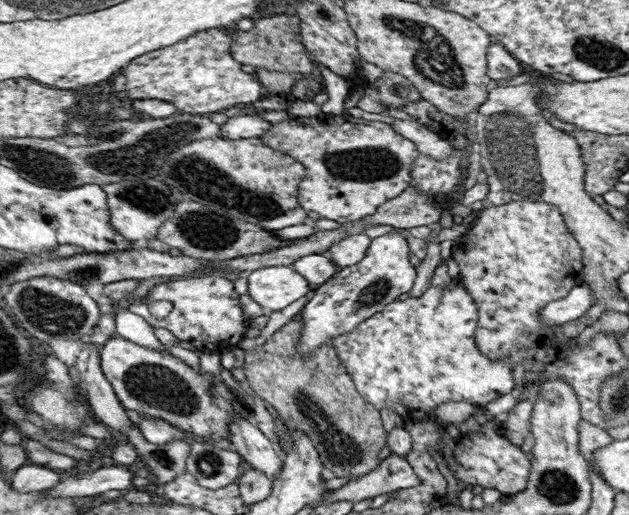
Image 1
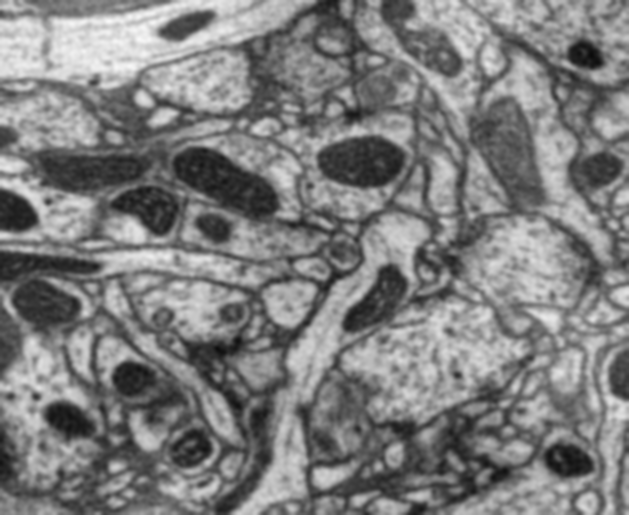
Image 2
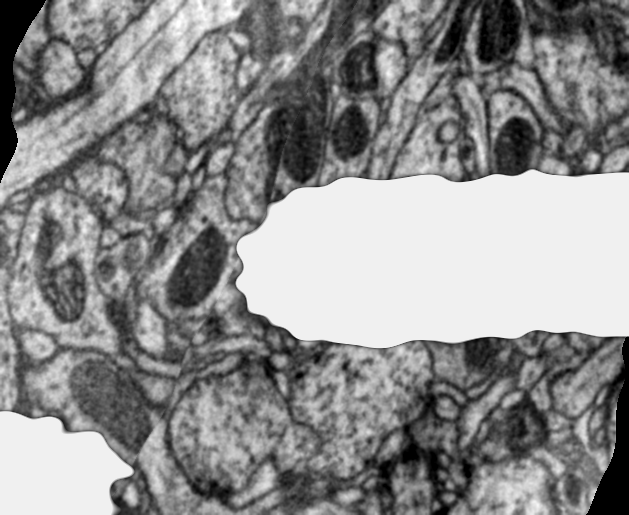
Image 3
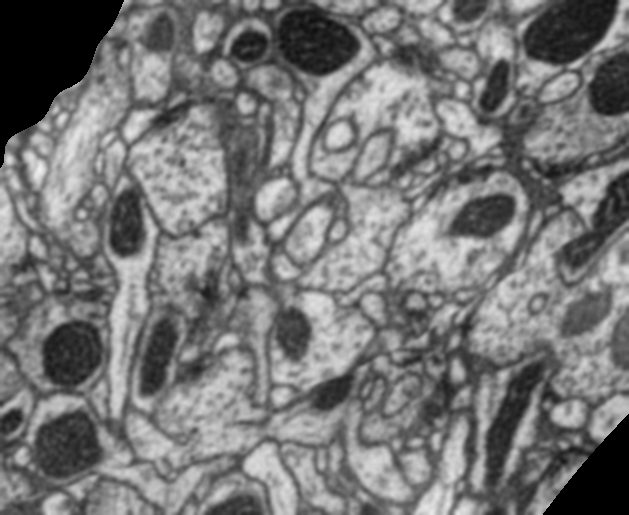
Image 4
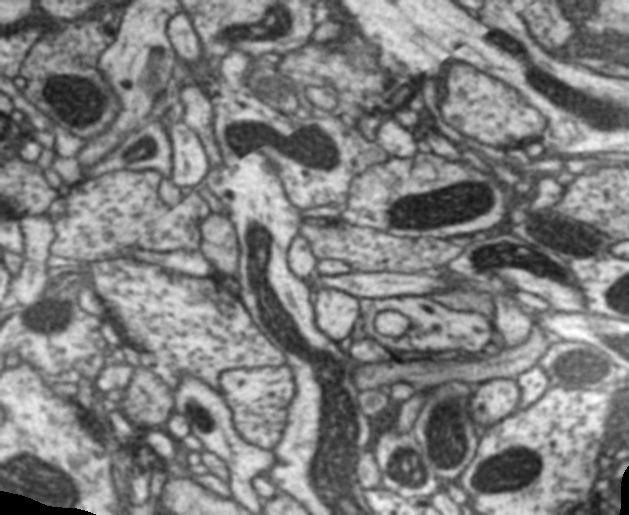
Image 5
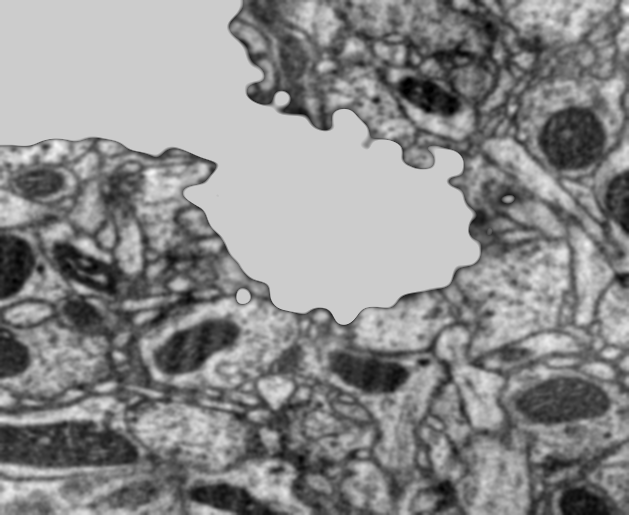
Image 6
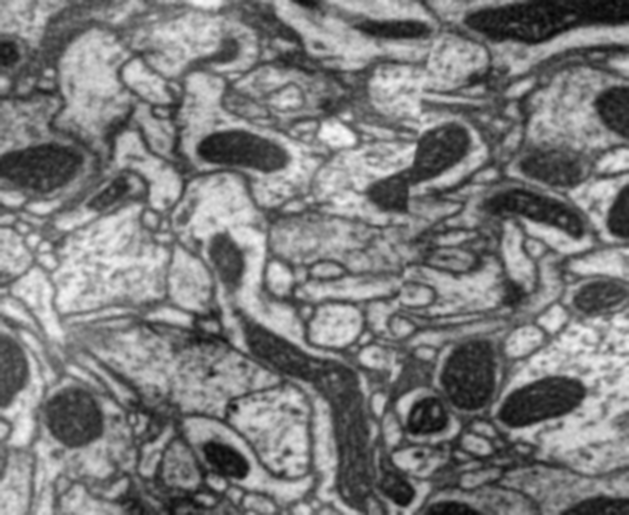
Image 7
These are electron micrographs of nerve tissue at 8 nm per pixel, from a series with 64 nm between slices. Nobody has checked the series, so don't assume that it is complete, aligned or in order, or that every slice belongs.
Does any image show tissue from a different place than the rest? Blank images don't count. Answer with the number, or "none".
none

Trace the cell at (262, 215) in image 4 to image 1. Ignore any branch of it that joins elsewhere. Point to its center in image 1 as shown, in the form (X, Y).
(274, 288)

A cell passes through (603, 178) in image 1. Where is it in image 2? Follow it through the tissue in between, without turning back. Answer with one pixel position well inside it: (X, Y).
(602, 167)

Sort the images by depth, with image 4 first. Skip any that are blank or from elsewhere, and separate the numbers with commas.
4, 6, 7, 5, 2, 3, 1

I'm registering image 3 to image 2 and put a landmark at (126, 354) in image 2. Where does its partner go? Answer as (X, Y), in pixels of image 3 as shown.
(498, 120)

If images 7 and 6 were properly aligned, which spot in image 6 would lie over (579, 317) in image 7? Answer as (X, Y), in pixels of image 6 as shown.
(64, 161)

